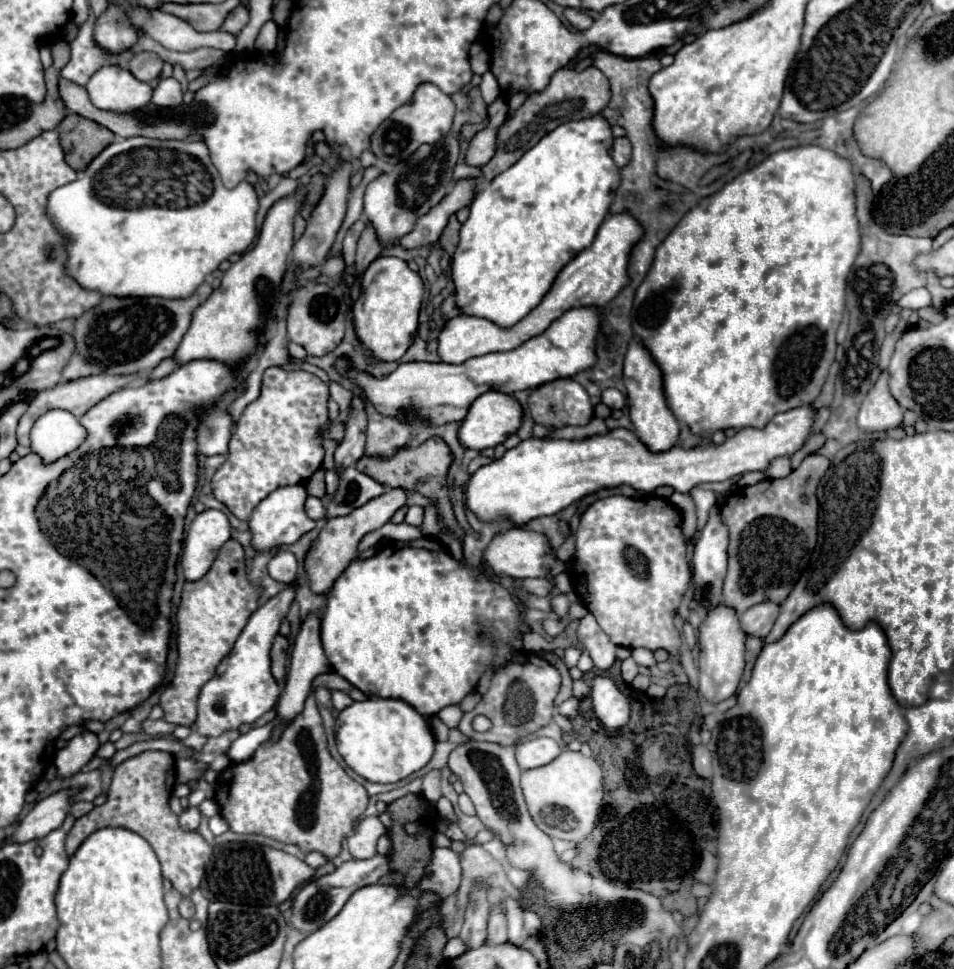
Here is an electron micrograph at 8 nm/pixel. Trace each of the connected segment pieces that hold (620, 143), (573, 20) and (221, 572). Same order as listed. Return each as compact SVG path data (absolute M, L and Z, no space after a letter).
M626 136L624 138L616 138L614 146L612 146L612 158L618 164L618 168L624 168L630 162L630 156L632 156L630 140Z
M566 8L566 10L564 10L564 16L568 18L568 22L570 22L576 30L588 30L588 28L594 24L594 20L592 20L588 14L578 12L578 10L574 10L574 8Z
M228 540L210 572L198 582L186 582L182 602L176 614L178 624L178 666L172 684L162 692L160 704L164 720L170 724L192 726L196 720L196 704L202 686L214 676L222 658L230 652L240 632L248 624L258 606L258 590L246 578L244 550L236 540Z

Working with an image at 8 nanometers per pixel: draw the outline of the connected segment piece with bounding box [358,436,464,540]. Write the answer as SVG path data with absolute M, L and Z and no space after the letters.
M430 438L426 442L422 442L416 448L402 448L398 450L392 458L380 458L380 456L362 456L358 460L358 470L366 472L368 476L372 476L374 480L378 480L384 486L390 488L404 488L404 490L416 490L422 496L434 500L438 504L440 516L444 518L444 524L450 528L450 532L454 536L458 536L460 540L464 538L464 528L456 522L450 498L448 498L448 468L452 464L452 452L448 448L448 444L442 438Z

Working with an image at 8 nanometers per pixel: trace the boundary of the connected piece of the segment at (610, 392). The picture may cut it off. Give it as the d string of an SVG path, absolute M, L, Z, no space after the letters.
M606 388L604 392L602 392L602 402L606 404L606 406L610 406L612 410L614 408L624 408L624 404L626 404L626 398L624 398L624 394L620 392L620 390L616 390L616 388Z

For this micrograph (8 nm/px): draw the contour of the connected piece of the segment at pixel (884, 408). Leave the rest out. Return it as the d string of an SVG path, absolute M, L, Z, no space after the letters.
M882 370L876 384L862 402L858 426L864 432L886 432L902 424L902 406L894 400L888 388L888 372Z

